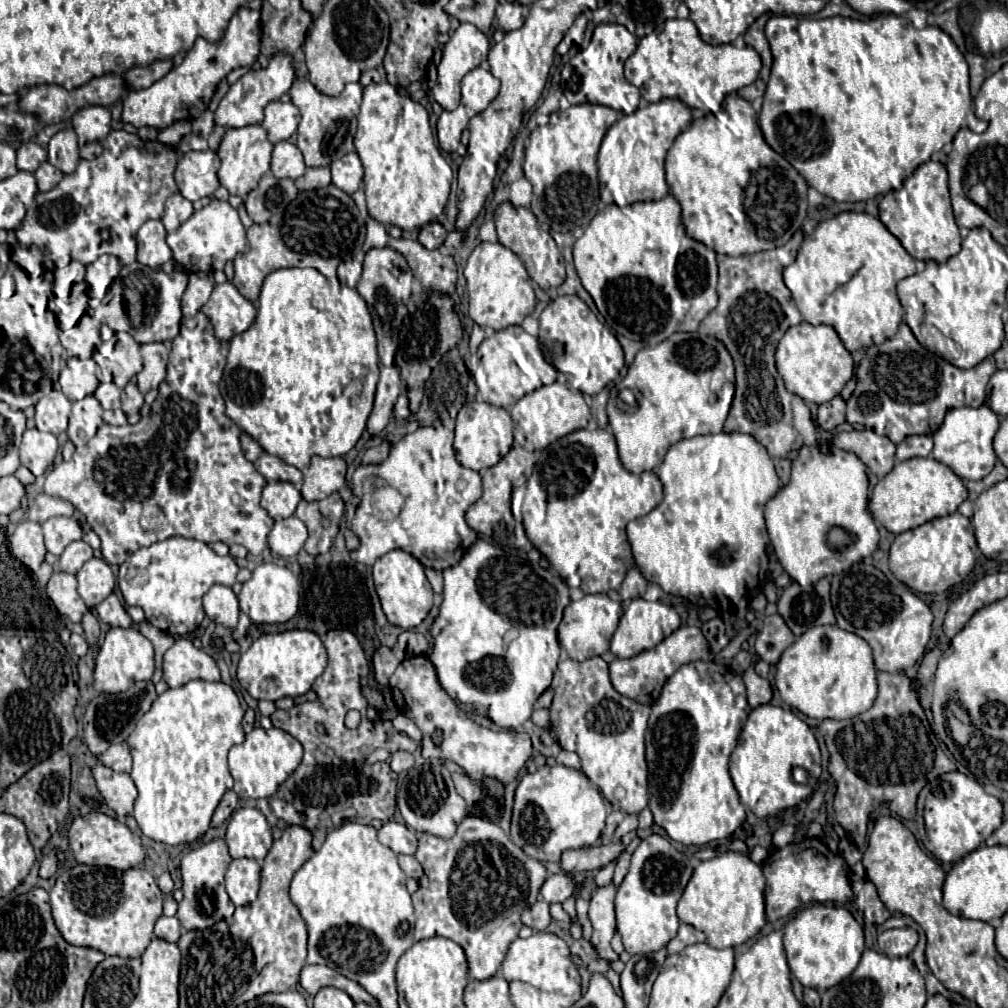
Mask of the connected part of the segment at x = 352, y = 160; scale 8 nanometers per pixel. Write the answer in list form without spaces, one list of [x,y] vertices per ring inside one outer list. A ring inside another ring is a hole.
[[[351,152],[331,164],[333,184],[347,194],[355,194],[363,182],[363,166],[357,152]]]

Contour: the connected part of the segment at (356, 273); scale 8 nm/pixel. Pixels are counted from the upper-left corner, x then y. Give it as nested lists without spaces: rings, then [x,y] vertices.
[[[357,256],[343,259],[337,268],[337,276],[341,284],[351,288],[333,288],[329,284],[329,280],[315,268],[281,268],[281,270],[275,270],[263,282],[261,296],[259,296],[259,312],[257,312],[257,318],[255,318],[253,326],[247,332],[237,334],[237,336],[231,338],[231,350],[229,350],[229,356],[227,356],[227,366],[223,370],[223,378],[221,378],[221,384],[219,384],[221,396],[223,396],[225,406],[227,406],[227,416],[243,432],[247,432],[253,440],[257,440],[261,444],[261,448],[265,448],[267,454],[279,456],[283,462],[287,462],[287,464],[291,464],[299,470],[305,470],[309,466],[309,458],[315,456],[315,454],[323,456],[323,458],[333,458],[333,456],[347,454],[357,444],[357,440],[361,438],[361,434],[367,426],[369,414],[373,410],[375,384],[379,380],[379,356],[377,356],[377,340],[375,340],[375,330],[373,330],[369,308],[367,308],[365,300],[359,296],[359,292],[353,290],[360,280],[361,274],[362,259]]]

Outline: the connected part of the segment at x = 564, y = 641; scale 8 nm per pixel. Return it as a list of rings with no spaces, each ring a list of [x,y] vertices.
[[[587,594],[583,600],[571,602],[565,608],[563,622],[559,624],[559,642],[567,650],[569,658],[581,662],[581,660],[601,656],[603,652],[607,652],[621,614],[623,614],[621,602],[611,600],[607,594]]]

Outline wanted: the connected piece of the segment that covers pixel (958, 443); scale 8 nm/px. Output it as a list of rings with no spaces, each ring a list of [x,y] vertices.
[[[987,406],[979,408],[953,408],[947,412],[943,424],[933,434],[933,458],[947,464],[959,478],[963,480],[981,480],[985,478],[995,466],[995,450],[993,450],[993,436],[999,430],[999,416]]]

